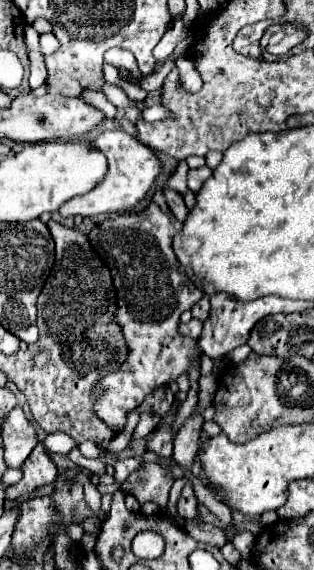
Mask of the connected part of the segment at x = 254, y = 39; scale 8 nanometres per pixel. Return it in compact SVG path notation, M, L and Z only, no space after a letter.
M264 20L264 22L256 22L252 26L246 26L240 30L240 34L234 40L234 50L248 56L248 58L258 58L258 60L266 60L266 62L274 62L280 56L268 54L266 50L260 48L260 38L264 34L264 30L272 24L272 20Z

